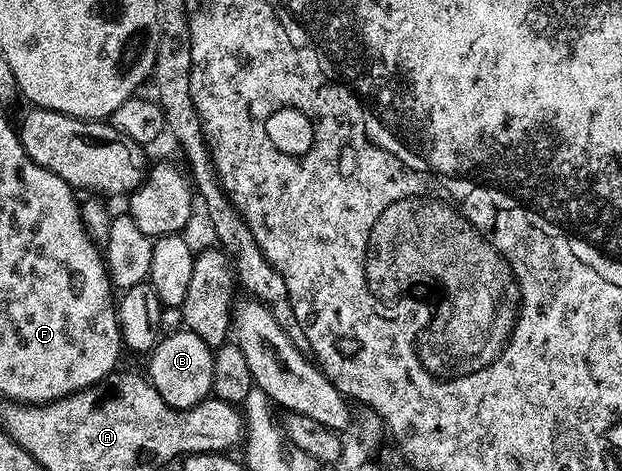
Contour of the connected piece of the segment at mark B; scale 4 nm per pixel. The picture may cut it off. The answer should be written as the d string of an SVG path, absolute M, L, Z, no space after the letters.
M178 328L166 333L148 355L148 381L171 408L189 409L210 397L213 388L214 351L195 332Z

